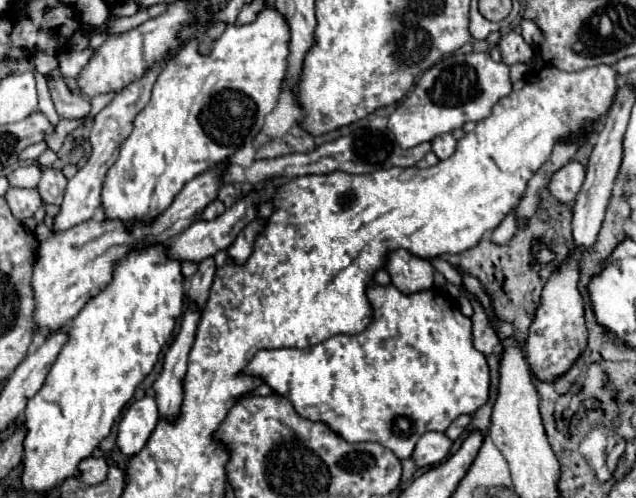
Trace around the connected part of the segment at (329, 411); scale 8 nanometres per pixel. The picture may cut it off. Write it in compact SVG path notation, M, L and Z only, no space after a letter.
M371 283L367 287L367 297L369 297L369 303L371 303L371 323L367 325L365 331L357 333L357 335L335 335L319 345L313 345L313 347L307 347L307 349L263 349L259 351L251 361L249 365L241 371L241 375L247 375L247 377L257 377L261 379L263 383L267 383L275 393L287 397L291 401L291 405L295 407L295 411L303 417L303 419L309 419L309 421L321 421L325 425L329 425L339 437L343 437L345 441L349 443L357 443L357 441L375 441L375 443L381 443L383 447L391 449L399 459L409 459L413 455L413 449L415 449L415 443L417 439L427 433L427 431L445 431L459 415L471 415L475 413L483 403L487 403L489 399L489 365L487 365L487 359L483 353L479 353L475 347L473 347L473 333L471 333L471 319L461 315L459 307L451 301L447 301L437 289L425 289L425 291L417 291L417 293L411 293L411 295L405 295L401 293L395 285L387 285L387 287L381 287L377 283Z

